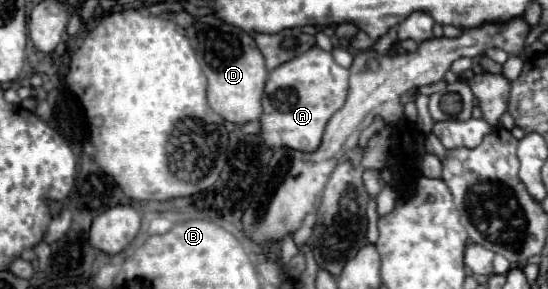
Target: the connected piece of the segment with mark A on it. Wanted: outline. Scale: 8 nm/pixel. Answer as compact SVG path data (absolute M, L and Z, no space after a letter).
M311 47L297 59L283 63L277 71L269 73L263 115L261 115L261 137L269 147L289 147L297 151L315 151L321 145L321 131L331 119L333 111L345 103L349 71L337 65L329 51Z

